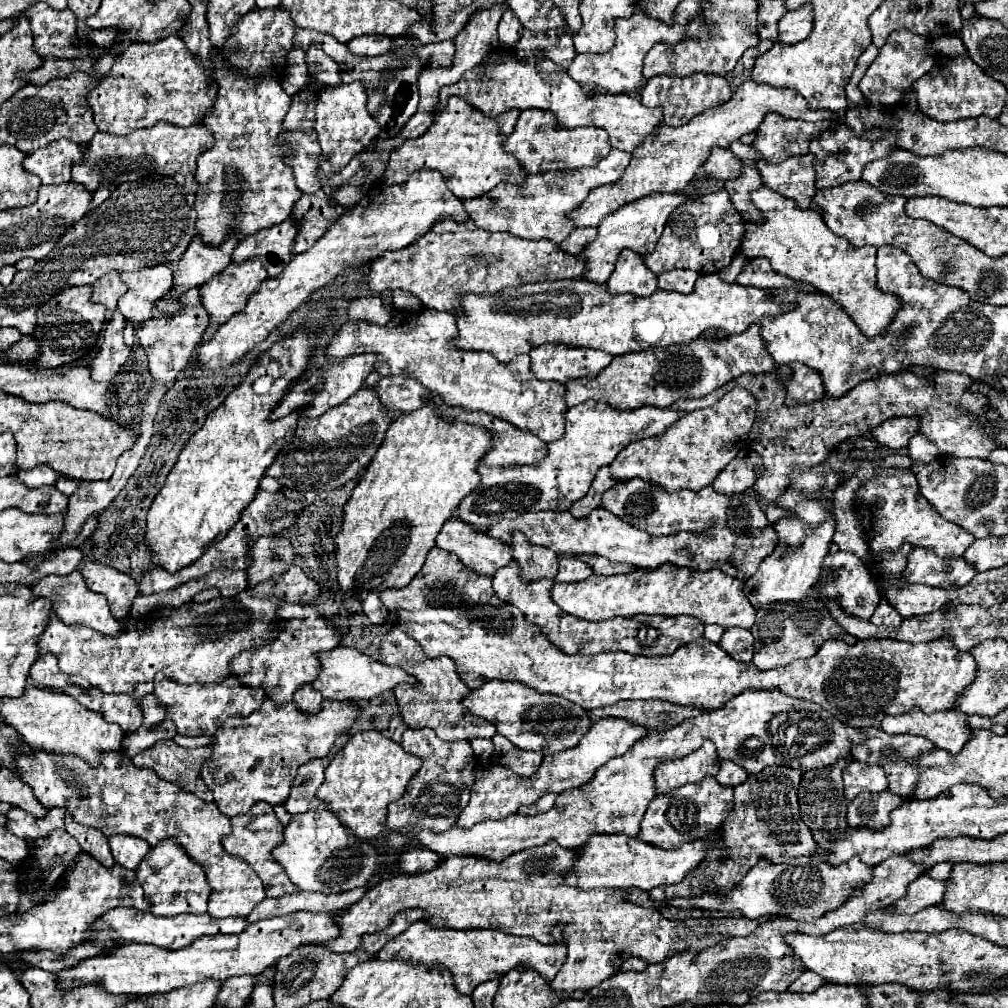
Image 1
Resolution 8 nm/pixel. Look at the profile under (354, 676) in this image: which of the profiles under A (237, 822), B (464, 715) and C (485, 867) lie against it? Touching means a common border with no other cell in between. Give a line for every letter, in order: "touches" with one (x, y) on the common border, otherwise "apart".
A: apart
B: touches (403, 670)
C: apart

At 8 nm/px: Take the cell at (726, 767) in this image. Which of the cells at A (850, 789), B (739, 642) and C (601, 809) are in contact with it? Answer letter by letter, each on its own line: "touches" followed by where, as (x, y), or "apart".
A: apart
B: apart
C: touches (735, 764)

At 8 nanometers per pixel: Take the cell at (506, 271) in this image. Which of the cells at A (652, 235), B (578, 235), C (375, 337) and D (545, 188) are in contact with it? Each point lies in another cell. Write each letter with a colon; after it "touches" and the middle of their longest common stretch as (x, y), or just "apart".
A: touches (582, 265)
B: touches (565, 252)
C: touches (438, 310)
D: touches (510, 234)

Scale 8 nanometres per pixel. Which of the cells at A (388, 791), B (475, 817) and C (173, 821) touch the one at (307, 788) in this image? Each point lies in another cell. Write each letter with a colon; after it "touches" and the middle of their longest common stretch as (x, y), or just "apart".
A: touches (318, 788)
B: apart
C: apart

